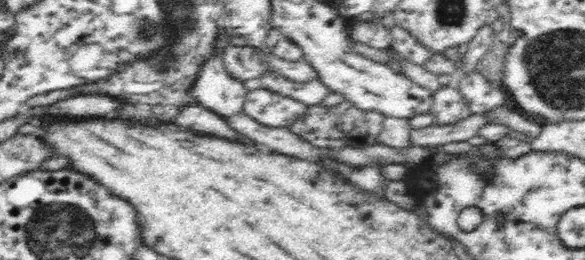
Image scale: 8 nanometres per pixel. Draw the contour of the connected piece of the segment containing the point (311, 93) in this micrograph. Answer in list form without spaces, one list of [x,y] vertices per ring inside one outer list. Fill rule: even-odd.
[[[272,70],[264,72],[259,78],[264,88],[275,91],[275,93],[284,97],[300,101],[306,107],[321,105],[324,97],[330,93],[330,88],[318,79],[304,83],[294,82],[286,76],[272,72]]]

